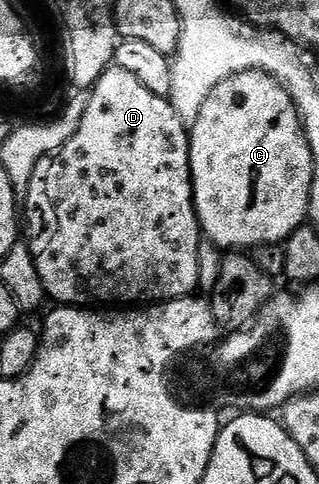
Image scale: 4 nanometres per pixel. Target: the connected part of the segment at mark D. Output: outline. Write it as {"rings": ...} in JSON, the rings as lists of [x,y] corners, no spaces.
{"rings":[[[108,66],[96,84],[89,89],[85,114],[81,114],[77,134],[73,134],[73,138],[69,138],[69,142],[65,142],[63,147],[54,153],[50,164],[47,173],[44,176],[42,173],[26,193],[28,212],[27,222],[25,218],[25,236],[28,236],[26,239],[29,241],[31,256],[35,259],[35,269],[43,288],[52,301],[56,300],[56,305],[150,306],[189,296],[196,291],[195,287],[199,284],[201,229],[195,214],[195,195],[191,189],[191,137],[185,121],[176,114],[168,97],[153,94],[153,90],[145,90],[145,86],[141,86],[141,82],[137,82],[137,78],[129,70]]]}

